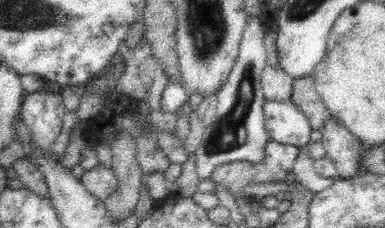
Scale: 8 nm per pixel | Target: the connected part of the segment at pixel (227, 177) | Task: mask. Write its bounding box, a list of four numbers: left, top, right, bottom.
[209,140,299,199]

